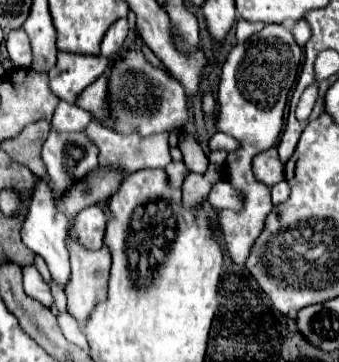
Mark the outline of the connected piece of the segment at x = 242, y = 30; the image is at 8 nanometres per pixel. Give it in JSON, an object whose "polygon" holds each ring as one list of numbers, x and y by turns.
{"polygon":[[240,19,240,21,238,21,238,25,236,25,236,39,242,43,242,41,246,41,248,37,252,37,252,35,260,33,260,31,262,31,262,27,264,27,264,23,250,23,250,21]]}

